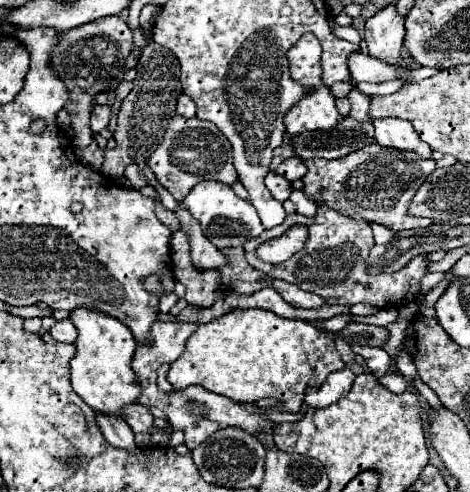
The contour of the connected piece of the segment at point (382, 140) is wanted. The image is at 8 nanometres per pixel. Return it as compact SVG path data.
M385 117L385 119L375 119L373 125L375 125L375 141L379 145L415 151L421 157L431 157L431 147L417 137L417 131L409 121L397 117Z

